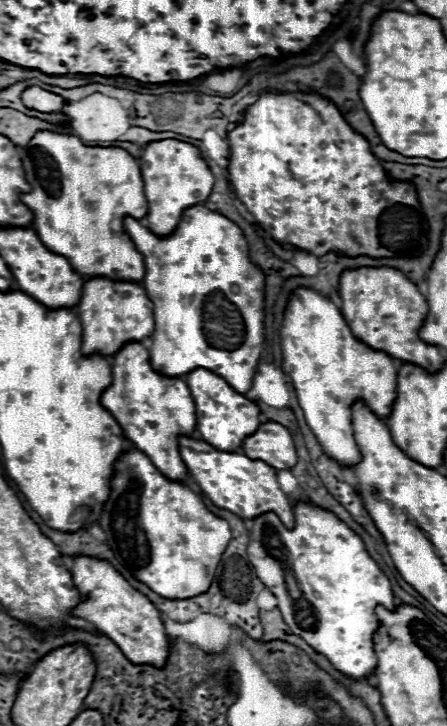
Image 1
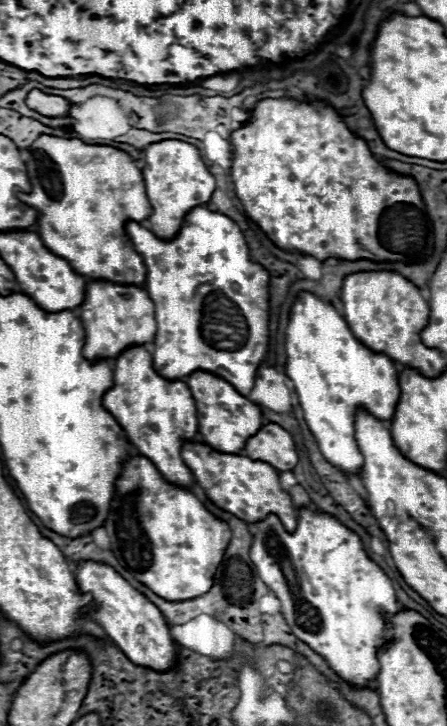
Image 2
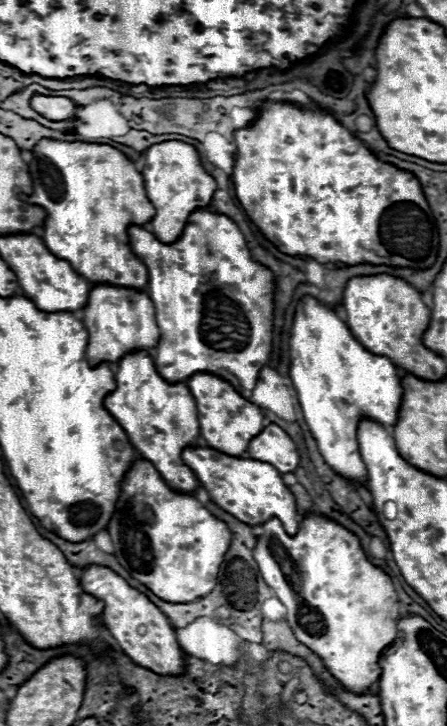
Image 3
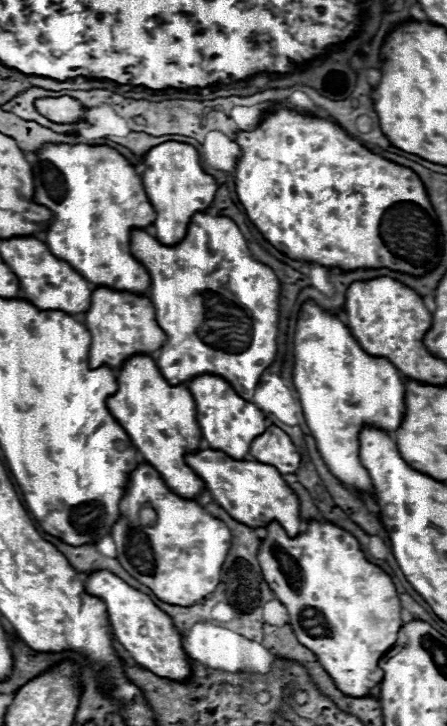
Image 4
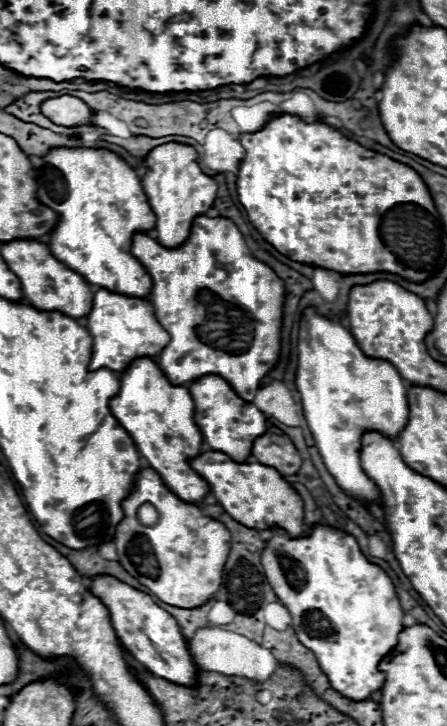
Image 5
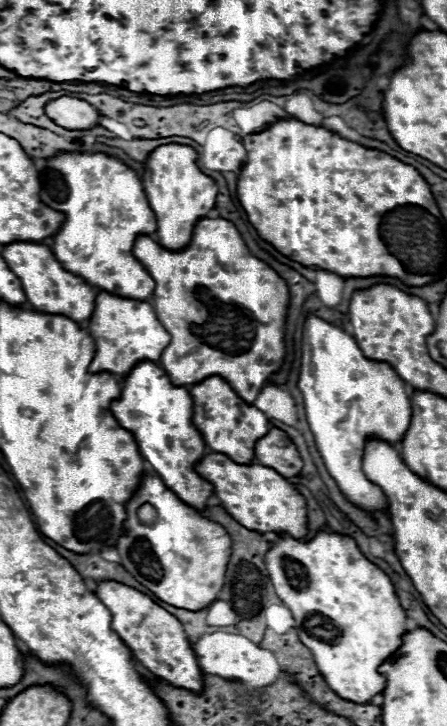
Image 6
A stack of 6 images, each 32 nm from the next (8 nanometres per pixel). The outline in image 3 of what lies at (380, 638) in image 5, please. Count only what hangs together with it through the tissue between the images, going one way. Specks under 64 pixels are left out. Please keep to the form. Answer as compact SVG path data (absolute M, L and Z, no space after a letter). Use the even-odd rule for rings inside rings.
M308 514L302 520L302 528L296 536L288 536L278 518L270 518L260 528L262 534L258 536L254 548L254 560L258 562L264 582L284 604L286 620L294 636L324 660L324 666L332 672L344 690L354 694L368 692L368 688L378 682L382 674L382 670L378 670L378 658L382 650L396 640L400 604L390 576L368 562L360 540L350 530L328 518Z

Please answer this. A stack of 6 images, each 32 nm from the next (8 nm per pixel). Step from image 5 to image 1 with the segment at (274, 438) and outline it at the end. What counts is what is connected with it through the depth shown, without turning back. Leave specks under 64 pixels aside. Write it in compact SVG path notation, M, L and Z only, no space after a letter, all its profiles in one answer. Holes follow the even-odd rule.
M278 422L260 424L260 428L242 442L240 452L252 460L262 460L276 470L290 470L298 462L292 436Z

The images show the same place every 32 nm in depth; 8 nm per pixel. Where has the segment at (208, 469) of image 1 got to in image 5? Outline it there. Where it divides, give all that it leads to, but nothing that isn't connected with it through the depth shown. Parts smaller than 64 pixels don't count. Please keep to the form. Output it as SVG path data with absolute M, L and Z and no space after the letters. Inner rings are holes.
M204 452L192 460L192 468L210 484L210 492L218 498L222 508L240 524L254 530L282 528L292 538L304 534L304 502L300 494L276 472L264 464L240 464L222 452Z

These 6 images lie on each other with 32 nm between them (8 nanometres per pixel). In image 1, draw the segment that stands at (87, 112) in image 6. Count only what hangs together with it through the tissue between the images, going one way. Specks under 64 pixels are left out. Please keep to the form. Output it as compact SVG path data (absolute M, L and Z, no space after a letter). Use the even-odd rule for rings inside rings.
M32 86L28 88L24 94L22 94L22 102L32 108L32 110L38 110L38 112L44 112L44 114L52 114L52 112L62 112L66 100L58 94L52 94L52 92L46 92L38 86Z

